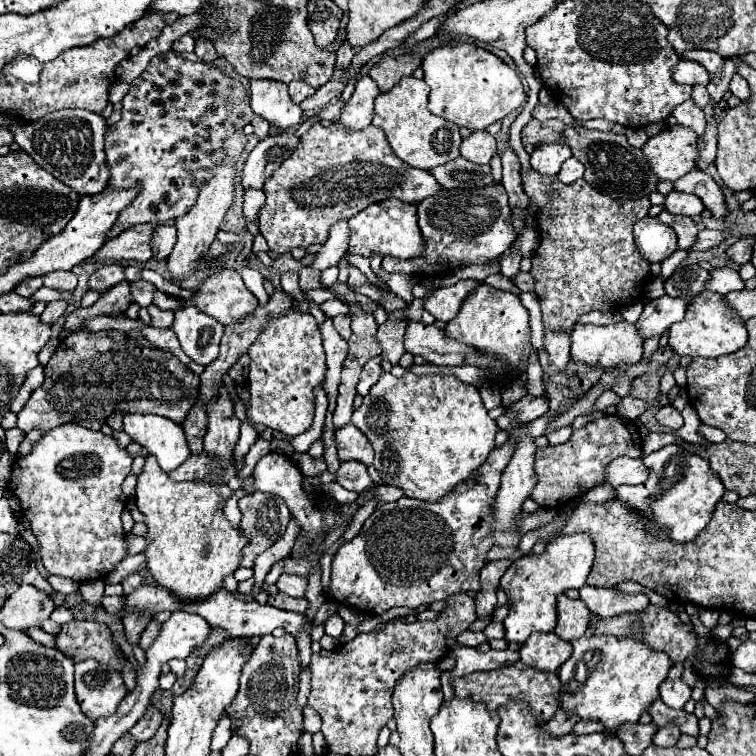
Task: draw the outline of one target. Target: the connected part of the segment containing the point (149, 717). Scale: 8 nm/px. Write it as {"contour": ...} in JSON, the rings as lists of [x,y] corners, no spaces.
{"contour":[[[150,705],[148,711],[146,711],[146,715],[130,729],[130,735],[132,735],[132,739],[138,741],[138,743],[148,741],[150,737],[154,737],[156,729],[160,727],[160,723],[162,723],[160,711],[158,711],[154,705]]]}

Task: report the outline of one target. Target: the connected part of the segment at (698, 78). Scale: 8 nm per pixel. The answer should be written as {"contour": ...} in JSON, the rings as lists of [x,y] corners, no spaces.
{"contour":[[[680,61],[678,67],[674,69],[674,81],[682,85],[708,85],[710,77],[704,73],[704,67],[694,63],[694,61]]]}

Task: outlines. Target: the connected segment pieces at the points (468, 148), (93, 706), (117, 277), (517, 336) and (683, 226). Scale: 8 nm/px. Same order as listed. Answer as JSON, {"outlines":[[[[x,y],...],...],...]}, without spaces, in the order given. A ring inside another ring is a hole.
{"outlines":[[[[474,131],[460,145],[460,155],[472,163],[490,163],[496,155],[496,139],[486,131]]],[[[94,659],[76,663],[74,689],[82,713],[92,721],[112,715],[128,693],[120,673],[102,667]]],[[[102,265],[100,269],[96,269],[92,275],[90,275],[90,289],[98,289],[100,293],[108,291],[110,287],[122,283],[126,277],[124,277],[124,267],[122,265]]],[[[482,283],[476,293],[464,301],[460,313],[446,323],[444,333],[446,337],[472,345],[484,353],[496,353],[496,357],[500,357],[500,361],[504,361],[504,365],[514,373],[522,373],[522,361],[530,363],[530,357],[538,353],[530,343],[530,315],[528,309],[520,303],[520,297],[494,289],[486,283]]],[[[666,209],[658,215],[658,219],[660,219],[662,223],[670,225],[670,227],[676,231],[676,235],[678,235],[678,247],[690,251],[690,247],[692,247],[692,243],[694,243],[694,239],[696,239],[696,233],[698,233],[696,223],[694,223],[690,217],[672,215],[672,213],[668,213]]]]}

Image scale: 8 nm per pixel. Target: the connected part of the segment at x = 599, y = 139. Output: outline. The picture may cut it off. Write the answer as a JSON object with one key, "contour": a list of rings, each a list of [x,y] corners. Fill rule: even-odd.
{"contour":[[[530,119],[530,123],[522,129],[522,143],[530,145],[542,145],[542,143],[556,143],[560,141],[562,145],[568,145],[572,149],[572,155],[584,163],[584,167],[590,171],[588,185],[600,189],[600,193],[612,197],[612,199],[640,199],[648,197],[652,191],[656,191],[658,179],[648,167],[648,161],[644,159],[640,149],[630,147],[624,135],[616,133],[604,133],[598,129],[586,129],[586,127],[572,127],[564,125],[558,119],[548,119],[548,121],[538,121]]]}

